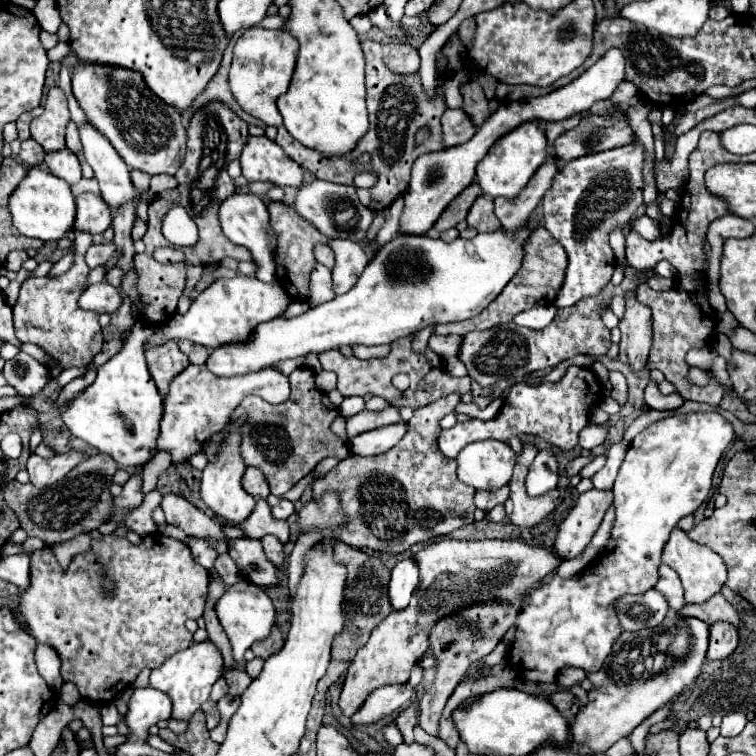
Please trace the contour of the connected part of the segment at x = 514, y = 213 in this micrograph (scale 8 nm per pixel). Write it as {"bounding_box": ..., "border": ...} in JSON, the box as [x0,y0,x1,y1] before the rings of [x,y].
{"bounding_box":[495,156,559,230],"border":[[[549,156],[547,162],[533,174],[529,184],[515,200],[495,198],[495,214],[505,230],[517,230],[527,224],[531,212],[541,202],[545,192],[551,188],[551,180],[559,172],[557,162],[559,160],[555,160],[555,156]]]}

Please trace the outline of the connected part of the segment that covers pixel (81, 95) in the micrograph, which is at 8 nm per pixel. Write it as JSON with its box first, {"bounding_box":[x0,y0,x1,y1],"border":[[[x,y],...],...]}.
{"bounding_box":[73,60,185,174],"border":[[[77,60],[73,66],[73,96],[77,98],[81,110],[87,116],[87,122],[97,128],[111,146],[119,152],[119,156],[125,160],[125,164],[133,170],[141,170],[147,174],[175,174],[177,168],[183,162],[185,156],[185,128],[181,124],[181,116],[171,104],[163,104],[149,88],[143,84],[143,76],[139,72],[129,68],[111,68],[111,64],[83,64],[83,60]]]}

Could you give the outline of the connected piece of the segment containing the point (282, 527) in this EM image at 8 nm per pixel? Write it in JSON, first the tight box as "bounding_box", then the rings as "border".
{"bounding_box":[237,500,289,544],"border":[[[257,500],[257,506],[251,512],[251,516],[247,516],[243,524],[237,524],[237,528],[241,528],[249,538],[263,538],[271,534],[271,536],[277,536],[283,544],[289,540],[289,522],[275,520],[269,514],[269,504],[265,500]]]}

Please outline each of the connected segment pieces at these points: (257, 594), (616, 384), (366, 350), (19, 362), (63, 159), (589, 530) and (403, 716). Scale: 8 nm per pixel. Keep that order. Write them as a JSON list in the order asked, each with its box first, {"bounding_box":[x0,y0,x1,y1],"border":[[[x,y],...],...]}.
[{"bounding_box":[215,580,275,697],"border":[[[239,580],[237,584],[233,584],[233,586],[229,586],[225,590],[225,594],[219,598],[215,610],[217,610],[217,616],[221,620],[221,626],[225,628],[227,636],[231,640],[232,654],[236,663],[236,666],[225,674],[229,686],[228,693],[231,696],[239,697],[247,689],[245,686],[248,687],[252,682],[252,678],[245,671],[245,650],[255,640],[261,640],[261,638],[265,638],[269,634],[271,626],[275,624],[275,608],[273,608],[271,598],[259,586],[251,584],[249,580]]]},{"bounding_box":[609,370,627,404],"border":[[[611,370],[611,372],[609,372],[609,382],[613,384],[611,396],[613,396],[619,404],[623,404],[623,402],[627,400],[627,382],[625,382],[625,376],[623,376],[621,372]]]},{"bounding_box":[351,345,390,360],"border":[[[357,345],[352,346],[351,348],[354,356],[362,360],[382,357],[383,355],[387,355],[390,350],[389,345],[379,345],[379,346]]]},{"bounding_box":[3,352,49,396],"border":[[[19,352],[15,358],[5,362],[3,376],[21,396],[35,396],[49,382],[47,366],[33,360],[25,352]]]},{"bounding_box":[45,148,81,184],"border":[[[63,148],[59,152],[47,152],[45,164],[49,166],[51,174],[63,178],[69,184],[75,184],[81,180],[81,164],[69,148]]]},{"bounding_box":[553,490,613,560],"border":[[[589,490],[577,498],[577,504],[569,516],[561,522],[557,540],[553,544],[555,556],[561,560],[571,560],[579,556],[597,532],[607,508],[613,502],[611,490]]]},{"bounding_box":[397,704,417,744],"border":[[[411,704],[407,706],[399,716],[397,716],[397,728],[401,730],[403,734],[403,740],[405,744],[411,744],[413,742],[413,726],[417,724],[417,706]]]}]

